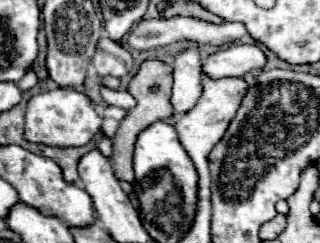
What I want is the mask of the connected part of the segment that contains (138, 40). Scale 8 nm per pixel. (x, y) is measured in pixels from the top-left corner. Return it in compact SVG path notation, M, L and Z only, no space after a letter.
M173 17L173 19L143 19L137 25L131 27L129 35L127 35L127 43L131 49L155 49L161 45L169 45L173 41L199 41L199 43L213 43L213 45L221 45L221 43L229 43L229 41L237 41L247 33L245 25L241 23L221 23L221 25L213 25L213 23L205 23L205 21L197 21L191 17Z

